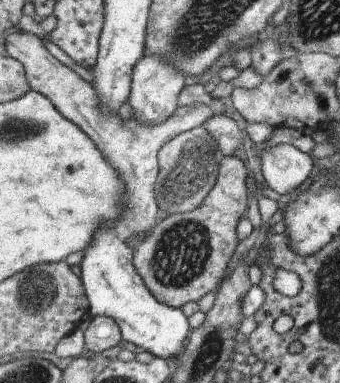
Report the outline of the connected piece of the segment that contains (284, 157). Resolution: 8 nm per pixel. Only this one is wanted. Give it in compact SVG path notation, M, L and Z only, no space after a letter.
M281 144L263 150L261 171L267 185L281 195L290 197L297 193L304 183L310 181L313 160L290 144Z

